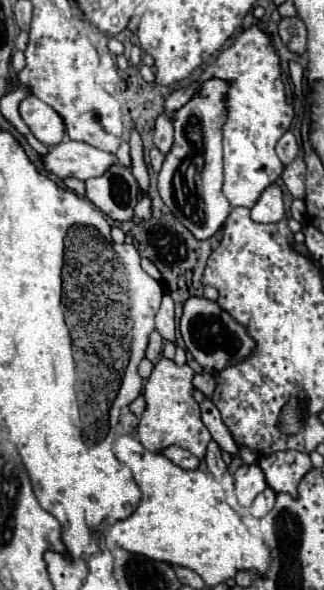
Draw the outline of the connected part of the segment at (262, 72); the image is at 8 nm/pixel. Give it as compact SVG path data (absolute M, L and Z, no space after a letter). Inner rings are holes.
M252 25L242 31L234 45L218 55L214 63L210 63L202 77L186 89L174 91L166 99L166 115L172 117L176 109L180 109L196 91L198 85L210 77L220 77L230 81L230 91L226 97L228 121L224 125L224 195L234 207L248 207L252 209L258 201L260 193L274 183L284 165L278 159L274 147L278 139L288 131L294 111L292 105L286 101L284 83L280 75L280 57L272 45L268 33L260 27Z

